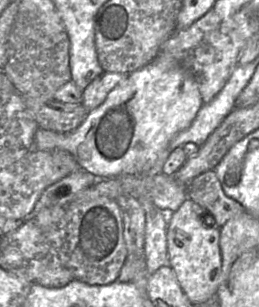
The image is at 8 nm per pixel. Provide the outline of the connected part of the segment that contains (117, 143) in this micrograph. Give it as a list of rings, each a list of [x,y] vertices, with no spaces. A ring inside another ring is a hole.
[[[161,47],[150,63],[128,74],[99,107],[88,113],[76,129],[57,132],[39,127],[34,136],[34,149],[69,152],[82,169],[101,177],[139,175],[152,169],[174,136],[192,124],[202,105],[202,96],[195,78],[181,67],[170,52],[164,52]]]

